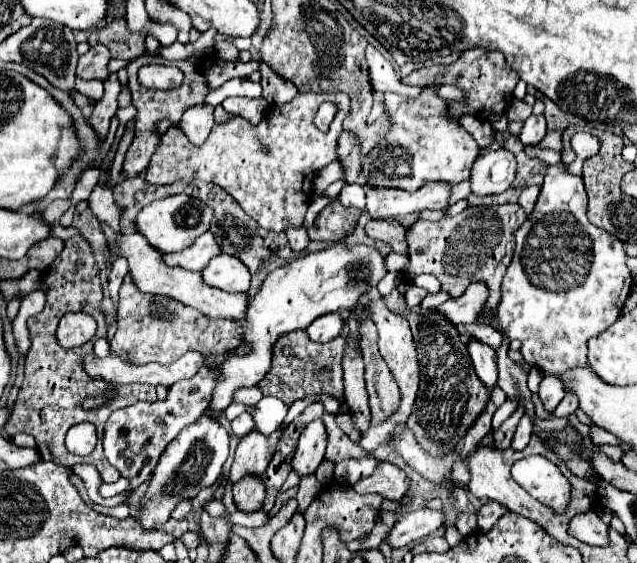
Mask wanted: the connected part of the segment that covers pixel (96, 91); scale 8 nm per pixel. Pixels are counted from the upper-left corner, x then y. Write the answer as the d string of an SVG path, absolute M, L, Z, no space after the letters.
M77 79L77 89L81 93L85 93L87 97L91 97L93 101L99 101L103 95L103 81L99 81L99 79L89 79L89 81Z

